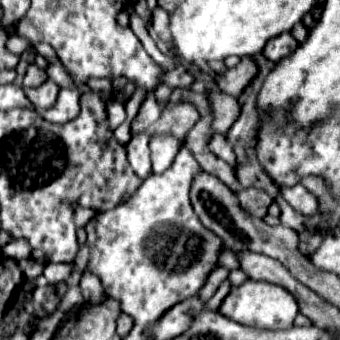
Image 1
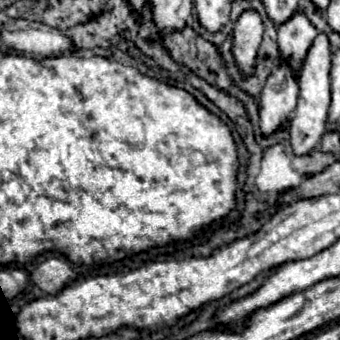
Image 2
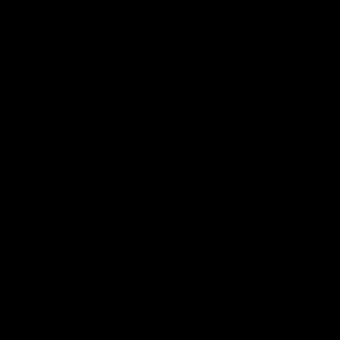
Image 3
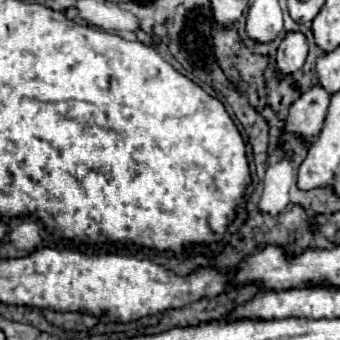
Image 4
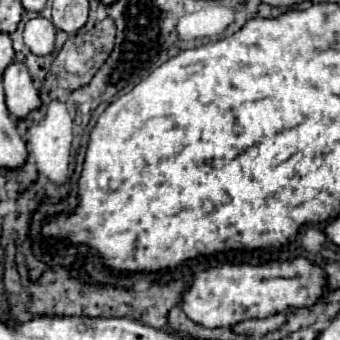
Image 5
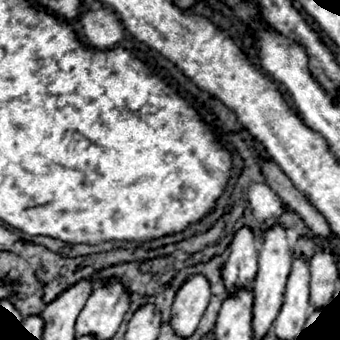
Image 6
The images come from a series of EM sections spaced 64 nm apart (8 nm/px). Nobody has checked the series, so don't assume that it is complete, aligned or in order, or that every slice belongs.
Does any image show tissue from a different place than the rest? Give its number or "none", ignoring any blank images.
1

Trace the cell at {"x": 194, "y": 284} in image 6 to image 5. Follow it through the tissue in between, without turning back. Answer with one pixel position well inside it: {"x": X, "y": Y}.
{"x": 38, "y": 33}

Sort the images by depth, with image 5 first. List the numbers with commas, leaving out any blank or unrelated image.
5, 4, 2, 6

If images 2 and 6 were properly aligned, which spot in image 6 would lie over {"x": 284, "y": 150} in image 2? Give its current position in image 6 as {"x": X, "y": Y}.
{"x": 265, "y": 235}

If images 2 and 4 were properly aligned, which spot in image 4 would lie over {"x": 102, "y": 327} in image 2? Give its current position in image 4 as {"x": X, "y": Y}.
{"x": 58, "y": 299}

